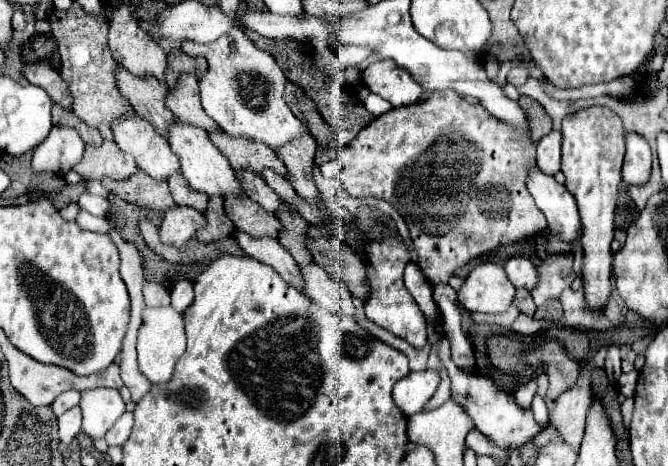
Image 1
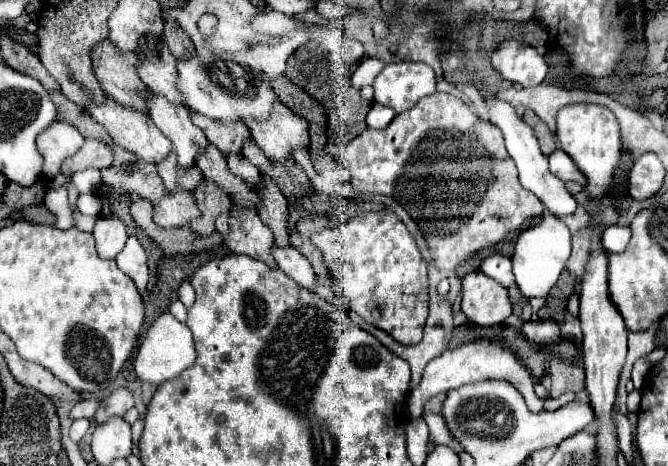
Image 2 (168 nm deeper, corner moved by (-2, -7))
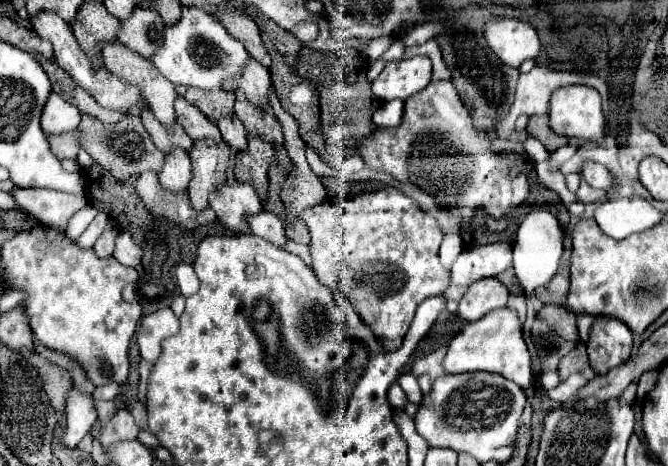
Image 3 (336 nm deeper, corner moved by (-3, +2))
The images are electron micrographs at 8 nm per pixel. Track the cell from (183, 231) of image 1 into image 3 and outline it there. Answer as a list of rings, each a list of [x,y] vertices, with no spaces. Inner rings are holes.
[[[173,149],[173,153],[169,153],[165,157],[165,165],[159,173],[161,187],[171,193],[183,193],[189,189],[191,177],[193,177],[193,173],[191,173],[189,155],[181,149]]]

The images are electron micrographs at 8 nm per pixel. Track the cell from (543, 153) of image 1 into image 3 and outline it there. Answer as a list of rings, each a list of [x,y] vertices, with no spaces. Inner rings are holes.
[[[585,161],[585,163],[581,165],[581,175],[583,175],[583,179],[585,179],[591,187],[605,189],[605,191],[611,191],[611,189],[615,187],[615,181],[611,179],[609,171],[607,171],[603,165],[595,163],[595,161]]]

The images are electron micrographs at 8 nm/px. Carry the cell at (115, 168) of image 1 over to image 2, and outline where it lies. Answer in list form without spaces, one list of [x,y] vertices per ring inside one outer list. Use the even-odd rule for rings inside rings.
[[[88,138],[84,142],[84,146],[72,158],[64,160],[62,172],[66,176],[72,176],[78,170],[86,170],[86,168],[102,170],[102,168],[106,168],[110,164],[112,164],[112,152],[110,152],[110,148],[104,142],[100,142],[100,140]]]

